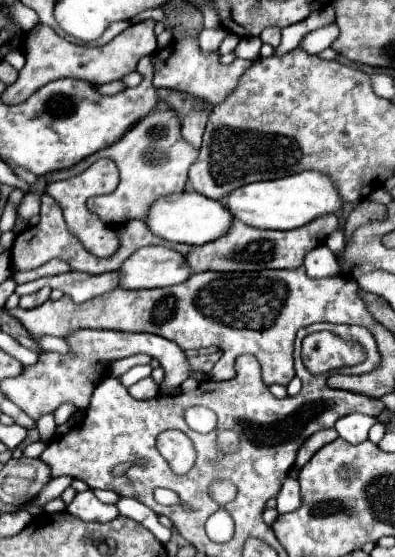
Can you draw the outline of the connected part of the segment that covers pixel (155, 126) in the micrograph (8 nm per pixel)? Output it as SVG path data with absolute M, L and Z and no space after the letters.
M162 111L156 115L144 117L138 125L134 125L130 131L126 131L120 141L116 141L114 145L90 155L88 159L84 159L76 167L72 167L68 171L58 171L56 179L74 177L102 157L112 159L116 163L116 167L120 171L120 183L118 183L116 191L112 191L110 195L92 197L92 199L88 199L86 205L104 223L114 225L114 223L126 223L132 219L142 219L146 215L148 205L152 205L158 197L162 197L166 193L184 191L184 185L188 179L188 169L196 161L198 151L182 139L180 121L178 121L176 113L174 111Z

